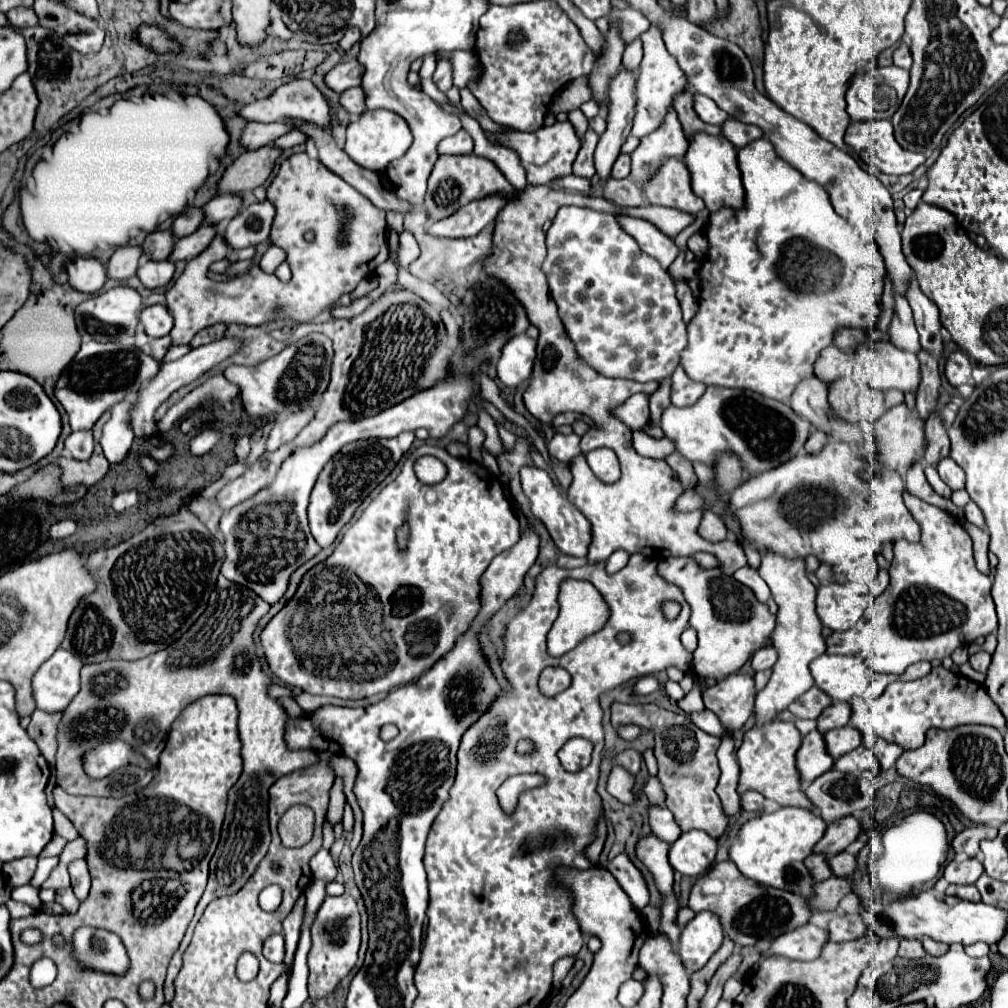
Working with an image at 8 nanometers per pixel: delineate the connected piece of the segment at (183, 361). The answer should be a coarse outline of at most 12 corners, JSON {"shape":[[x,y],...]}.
{"shape":[[238,339],[190,349],[144,383],[128,425],[136,437],[156,433],[154,411],[176,389],[236,353]]}

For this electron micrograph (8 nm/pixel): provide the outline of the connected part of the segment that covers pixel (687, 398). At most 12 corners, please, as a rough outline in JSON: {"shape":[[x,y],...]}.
{"shape":[[682,367],[672,373],[670,401],[688,407],[706,391]]}

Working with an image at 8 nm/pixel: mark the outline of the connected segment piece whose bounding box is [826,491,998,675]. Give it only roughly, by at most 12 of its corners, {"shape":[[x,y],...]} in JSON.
{"shape":[[908,491],[920,541],[826,653],[900,675],[998,627],[950,513]]}

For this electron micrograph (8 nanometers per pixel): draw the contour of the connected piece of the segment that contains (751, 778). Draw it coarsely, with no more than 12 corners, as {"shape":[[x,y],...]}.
{"shape":[[774,719],[746,731],[738,793],[814,805],[800,789],[802,735]]}

